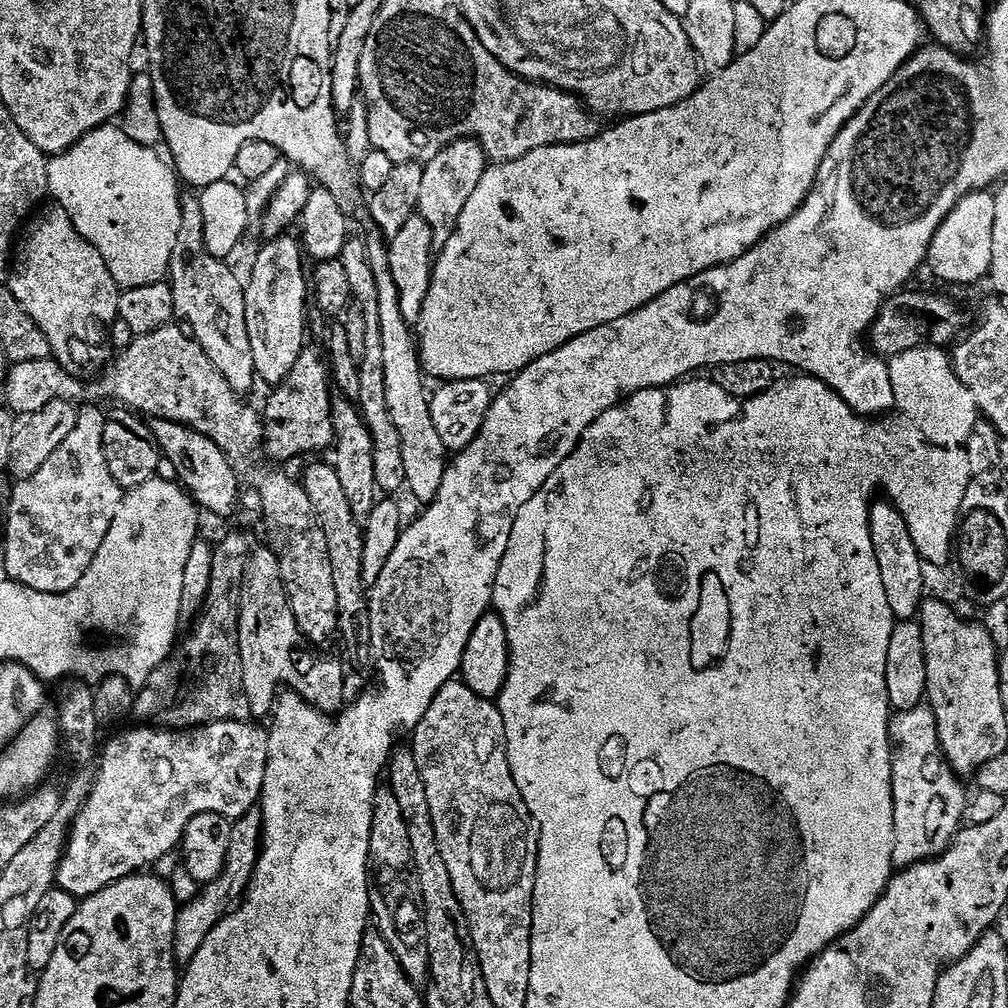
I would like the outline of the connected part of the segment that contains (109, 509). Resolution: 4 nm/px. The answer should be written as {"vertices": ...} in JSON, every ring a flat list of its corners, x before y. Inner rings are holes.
{"vertices":[[96,406,88,407,92,408,81,407,79,409,74,430,70,430,70,434,64,439,62,446,58,446,58,450,54,450,54,454,51,458,49,458,33,476,25,476,15,481,16,485,12,488,12,497,8,500,8,521,4,524,3,575,7,577,7,579,13,580,14,583,20,583,30,590,38,590,39,592,59,596,60,593,69,592,74,586,78,586,78,582,82,582,82,578,86,574,90,562,94,562,94,558,98,554,98,550,102,546,102,542,106,538,106,534,110,530,110,526,114,522,114,518,120,509,122,489,118,482,114,482,114,478,106,466,104,451,102,450,102,430,104,429,105,413,103,411,99,412]]}

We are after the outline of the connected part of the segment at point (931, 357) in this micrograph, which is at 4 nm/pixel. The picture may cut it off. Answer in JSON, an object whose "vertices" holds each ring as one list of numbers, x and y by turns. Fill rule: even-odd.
{"vertices":[[909,346,902,354,888,360,896,408,905,412,903,415,915,425,929,444,937,444,939,448,967,445,978,419,972,391,952,367,951,355,943,347,920,347]]}

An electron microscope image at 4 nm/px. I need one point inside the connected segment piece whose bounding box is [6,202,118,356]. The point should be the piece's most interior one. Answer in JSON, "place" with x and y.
{"place":[56,269]}

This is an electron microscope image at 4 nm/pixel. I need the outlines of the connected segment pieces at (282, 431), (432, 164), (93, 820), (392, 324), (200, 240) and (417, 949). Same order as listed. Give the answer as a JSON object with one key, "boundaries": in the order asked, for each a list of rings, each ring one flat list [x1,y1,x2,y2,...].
{"boundaries":[[[304,350,286,374,285,380,275,385,271,392,272,397,269,398,264,412,262,408,262,452,272,460,292,460,303,452,320,452,323,448,332,448,334,388,330,383,330,372,323,355,320,357,316,352]],[[476,140,454,141,425,163,417,183,417,211,431,227,435,249,443,249,453,236,462,210,478,188,487,167,483,145]],[[237,718,219,720,217,724,201,724,199,728,186,728,183,730,157,730,152,728,132,728,121,736,116,736,104,748,100,756,100,769,95,769,92,789,88,795,88,801,80,807,80,812,73,820,68,833,68,844,64,848,64,855,60,858,60,868,56,871,58,888,77,898,87,898,98,894,106,886,118,882,127,876,135,876,141,870,148,870,151,864,159,862,163,856,168,856,177,851,178,845,184,838,184,831,190,822,198,814,218,814,225,821,231,822,242,814,249,812,251,808,257,807,260,796,264,793,264,779,266,778,266,766,268,765,268,733,262,727,255,728,252,724,243,724]],[[369,243,367,245,367,260,369,266,372,267,377,284,378,318,381,320,382,366,385,367,386,405,389,407,390,417,393,418,394,426,397,427,398,436,401,438,401,458,404,463,403,474,406,488,407,490,409,488,421,500,421,505,427,506,431,504,442,486,444,472,450,463,450,453,444,447,442,438,438,438,438,430,434,430,434,418,430,414,430,396,427,391,424,393,426,376,422,371,418,344,414,339,413,329,412,332,408,329,411,327,406,323,400,309,400,295,398,294,398,286,394,286,394,278,390,274,387,247,383,243,381,245]],[[185,195,180,201,180,208,181,228,178,230,177,241,174,242,173,254,166,273,172,290,172,306,175,315,185,320,183,323,187,331,192,339,198,342,198,346,202,346,206,358,214,362,218,374,222,374,222,378,230,382,230,386,237,394,245,394,244,392,251,390,252,383,257,383,258,380,251,354,250,337,246,328,246,307,243,306,245,285,227,268,229,265,225,261,214,258,206,250,199,199,195,195]],[[387,786,377,787,376,796,372,799,368,879,368,902,375,931,388,943,409,980,417,986,423,985,423,980,427,981,430,976,428,949,424,947,424,903,420,900,416,867,412,864,410,834,406,834,406,822,402,822,398,798,394,798,392,789]]]}

